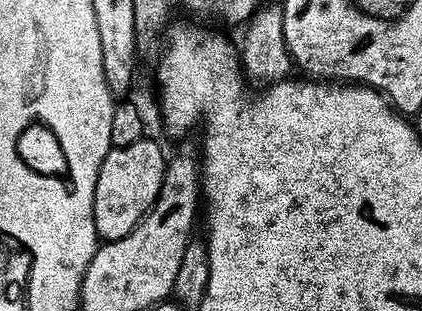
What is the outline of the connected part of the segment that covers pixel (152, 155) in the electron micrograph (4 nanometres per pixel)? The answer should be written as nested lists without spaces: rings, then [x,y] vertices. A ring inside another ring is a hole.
[[[150,138],[131,142],[131,146],[112,147],[99,166],[93,199],[95,230],[102,241],[118,240],[131,234],[134,226],[141,221],[161,195],[167,155]]]

